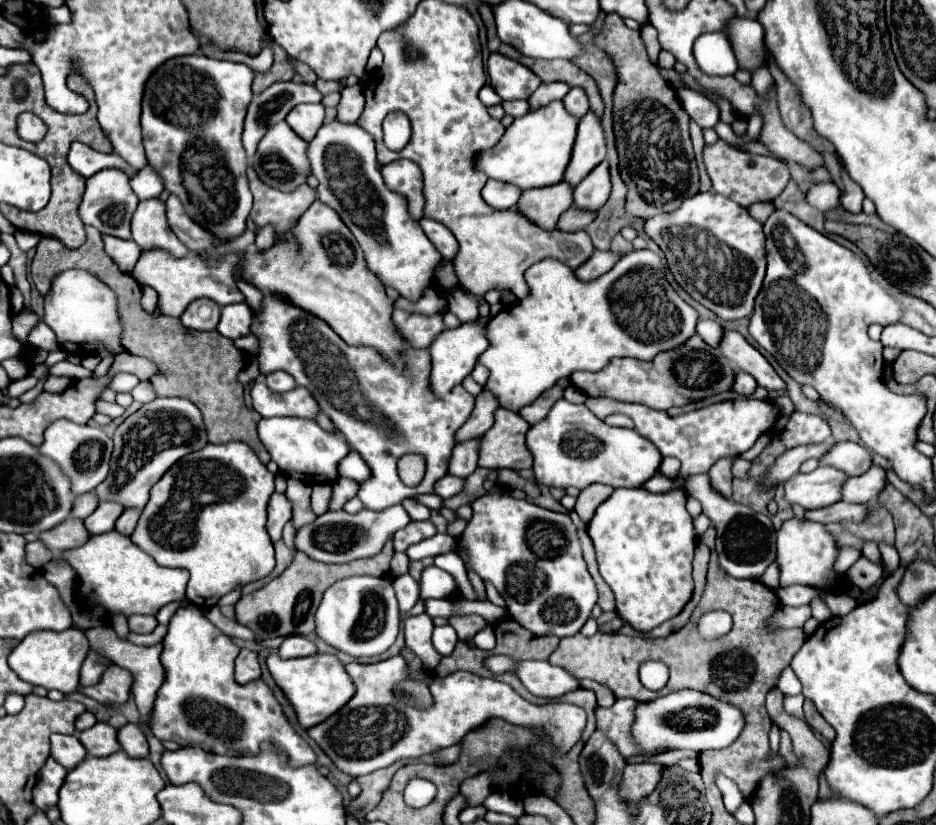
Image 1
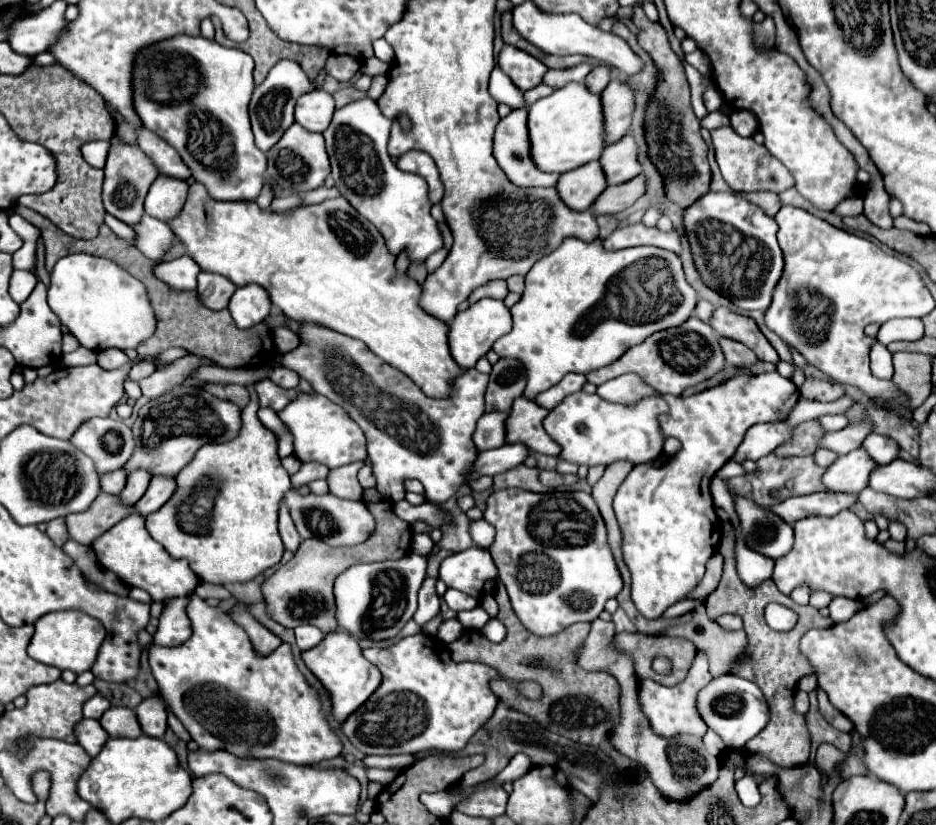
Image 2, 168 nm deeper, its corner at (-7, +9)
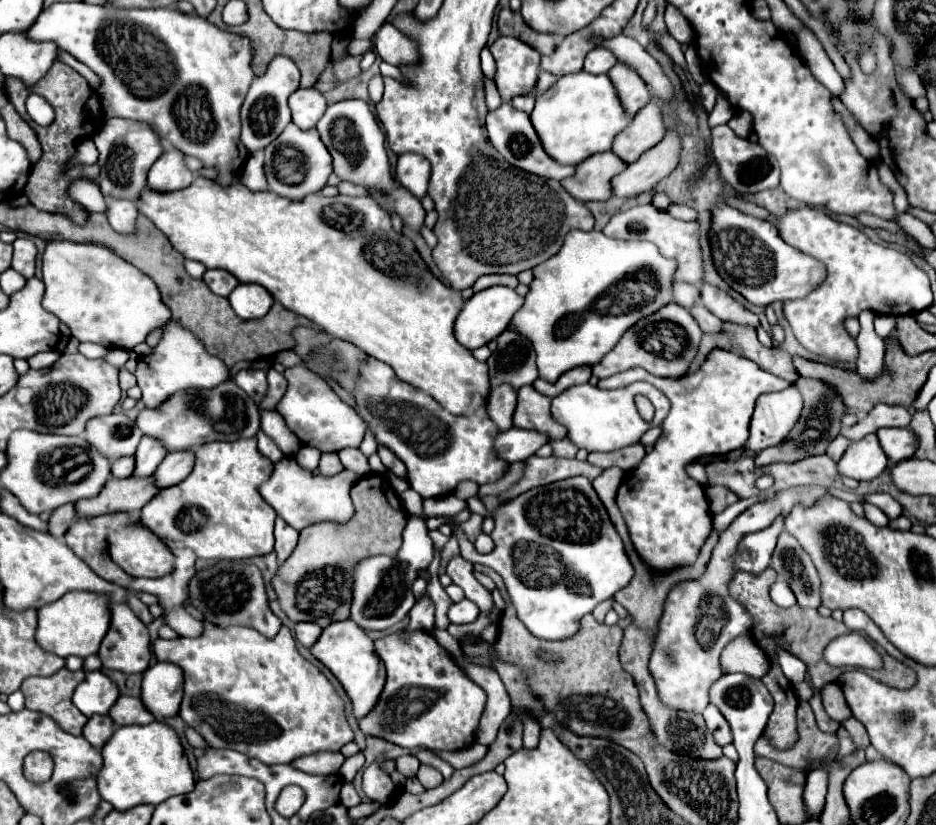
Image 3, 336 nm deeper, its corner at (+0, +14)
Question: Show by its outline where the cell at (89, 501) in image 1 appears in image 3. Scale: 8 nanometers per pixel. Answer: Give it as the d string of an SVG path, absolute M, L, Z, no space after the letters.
M132 456L118 458L110 466L110 472L114 478L128 478L128 476L132 476L132 470L134 470L134 458Z

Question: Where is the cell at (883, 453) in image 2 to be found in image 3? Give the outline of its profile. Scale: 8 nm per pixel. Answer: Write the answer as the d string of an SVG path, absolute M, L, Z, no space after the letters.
M882 428L876 432L884 454L892 462L900 462L914 456L916 436L908 428Z

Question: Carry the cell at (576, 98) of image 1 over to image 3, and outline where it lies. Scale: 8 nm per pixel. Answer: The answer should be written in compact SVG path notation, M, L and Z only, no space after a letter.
M590 50L584 62L584 70L590 74L606 74L614 64L616 58L608 50Z

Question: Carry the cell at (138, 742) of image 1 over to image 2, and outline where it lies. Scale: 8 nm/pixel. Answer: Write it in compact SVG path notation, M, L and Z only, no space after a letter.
M159 693L143 699L141 705L135 709L135 713L137 713L137 719L139 719L145 735L151 735L151 737L165 735L165 731L167 731L167 705Z

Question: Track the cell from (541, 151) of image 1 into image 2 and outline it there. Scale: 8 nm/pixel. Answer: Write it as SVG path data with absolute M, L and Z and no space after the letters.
M567 83L555 89L549 97L535 101L529 107L529 137L533 143L533 161L541 171L567 173L605 151L605 121L599 93L591 93L585 83Z

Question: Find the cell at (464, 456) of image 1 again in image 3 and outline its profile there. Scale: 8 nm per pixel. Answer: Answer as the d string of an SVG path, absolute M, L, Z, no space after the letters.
M502 384L490 392L486 410L488 410L490 420L498 426L498 432L512 428L514 408L516 408L516 390L514 388Z

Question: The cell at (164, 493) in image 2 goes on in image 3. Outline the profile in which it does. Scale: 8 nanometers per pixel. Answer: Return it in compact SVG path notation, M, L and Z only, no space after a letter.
M184 450L184 452L170 452L166 458L160 462L160 466L154 472L154 484L162 490L172 484L182 482L194 466L194 452Z

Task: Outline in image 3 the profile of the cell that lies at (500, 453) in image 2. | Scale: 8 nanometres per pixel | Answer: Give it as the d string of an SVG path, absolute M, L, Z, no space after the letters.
M510 428L510 430L498 434L498 438L494 442L494 450L504 462L512 464L512 462L526 460L546 442L548 442L546 434L540 434L534 430Z

